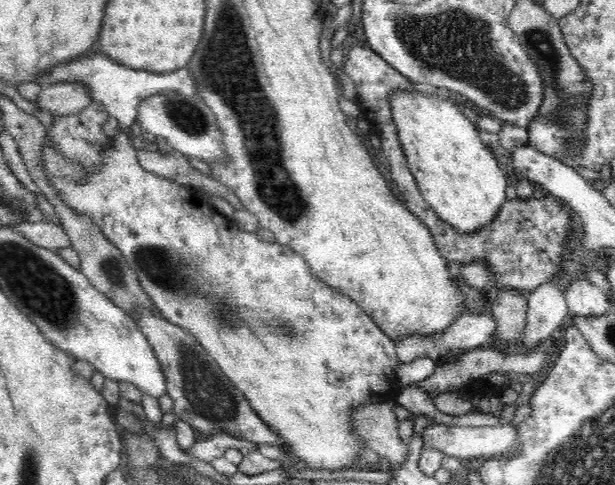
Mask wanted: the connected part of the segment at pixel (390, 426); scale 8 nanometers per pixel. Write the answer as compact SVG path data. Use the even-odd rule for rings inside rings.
M396 400L357 407L353 411L354 433L367 442L367 448L390 462L389 468L404 464L409 456L409 444L400 435L395 414Z

